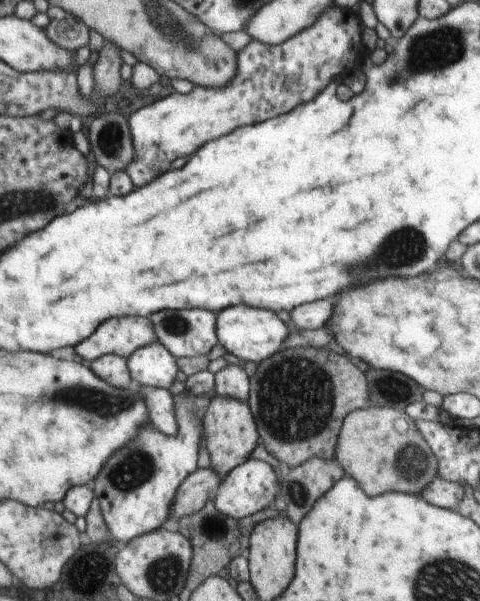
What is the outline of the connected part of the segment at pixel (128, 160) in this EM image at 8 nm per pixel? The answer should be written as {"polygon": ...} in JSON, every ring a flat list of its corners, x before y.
{"polygon":[[109,112,93,117,86,136,98,166,109,175,125,171,134,161,135,149,128,120,119,112]]}

